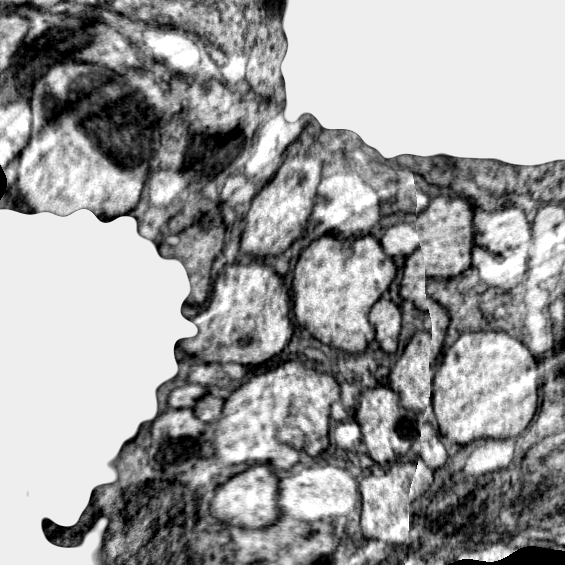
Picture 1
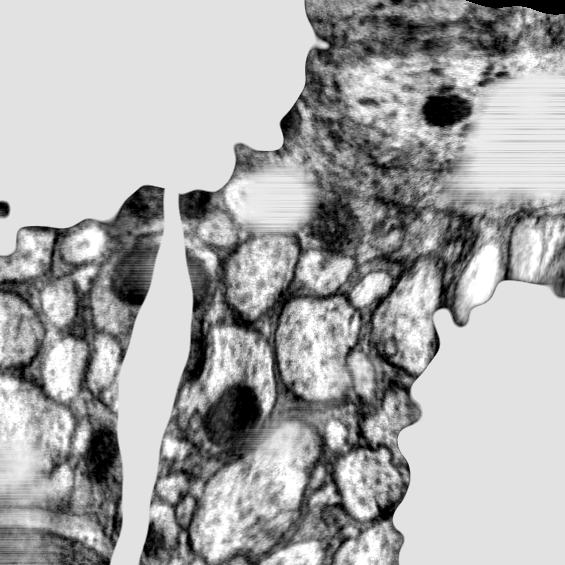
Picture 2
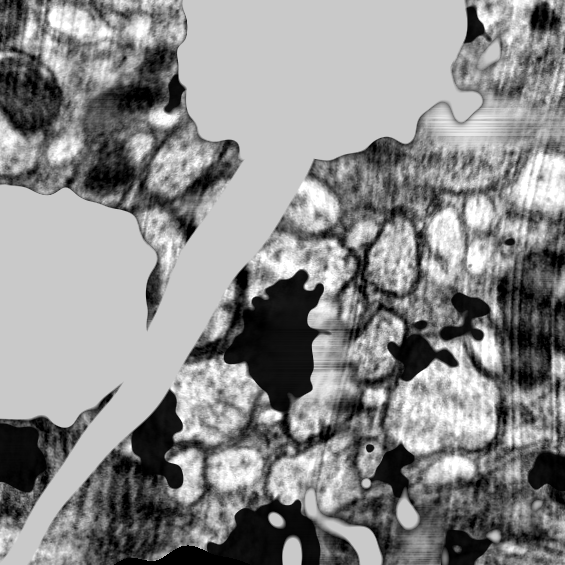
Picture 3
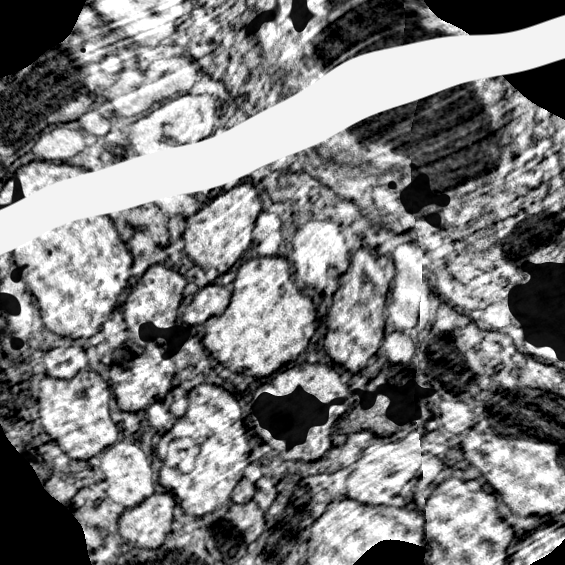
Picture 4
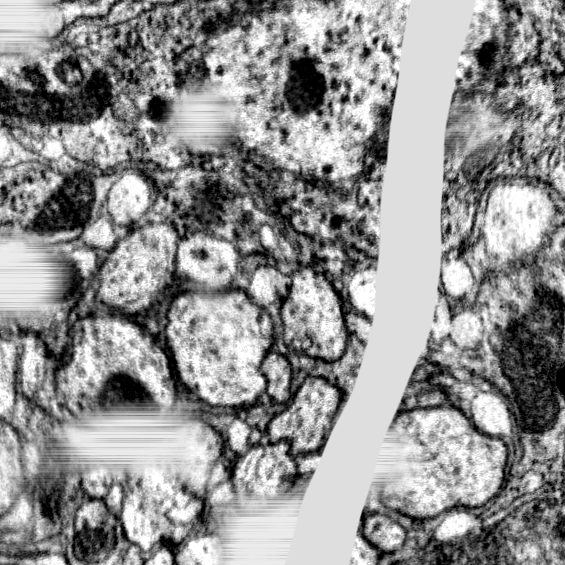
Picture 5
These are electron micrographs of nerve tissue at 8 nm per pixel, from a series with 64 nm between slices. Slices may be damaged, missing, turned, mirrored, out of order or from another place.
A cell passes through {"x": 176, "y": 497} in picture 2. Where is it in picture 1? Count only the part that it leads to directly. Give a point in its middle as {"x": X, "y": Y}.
{"x": 184, "y": 398}

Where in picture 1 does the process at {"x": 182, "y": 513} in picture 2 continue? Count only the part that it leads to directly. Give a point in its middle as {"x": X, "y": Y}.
{"x": 210, "y": 408}

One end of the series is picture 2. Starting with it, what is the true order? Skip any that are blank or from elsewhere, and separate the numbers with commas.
2, 5, 3, 4, 1

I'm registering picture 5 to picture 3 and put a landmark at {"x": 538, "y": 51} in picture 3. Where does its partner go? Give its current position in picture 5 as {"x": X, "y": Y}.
{"x": 489, "y": 87}

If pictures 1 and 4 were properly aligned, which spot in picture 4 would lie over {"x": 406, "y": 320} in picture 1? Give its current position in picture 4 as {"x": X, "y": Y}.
{"x": 198, "y": 287}

